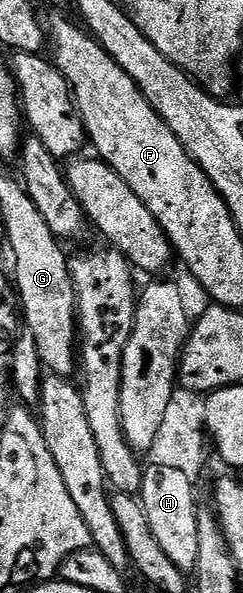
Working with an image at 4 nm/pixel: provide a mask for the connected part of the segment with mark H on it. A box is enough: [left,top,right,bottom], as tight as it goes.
[139,464,198,573]

